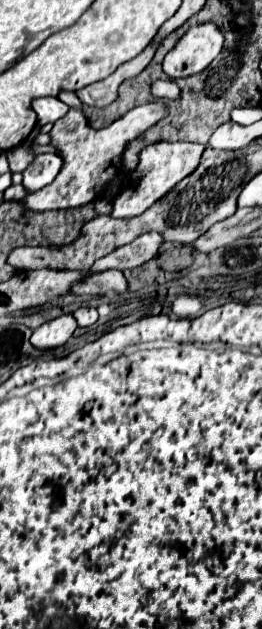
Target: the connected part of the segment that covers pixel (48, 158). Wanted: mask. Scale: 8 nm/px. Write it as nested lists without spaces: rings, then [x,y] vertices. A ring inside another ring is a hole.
[[[54,153],[38,155],[30,163],[30,167],[24,171],[24,181],[22,183],[24,183],[26,189],[38,191],[40,187],[46,187],[48,183],[54,181],[60,167],[62,167],[62,159],[58,155],[54,155]]]

